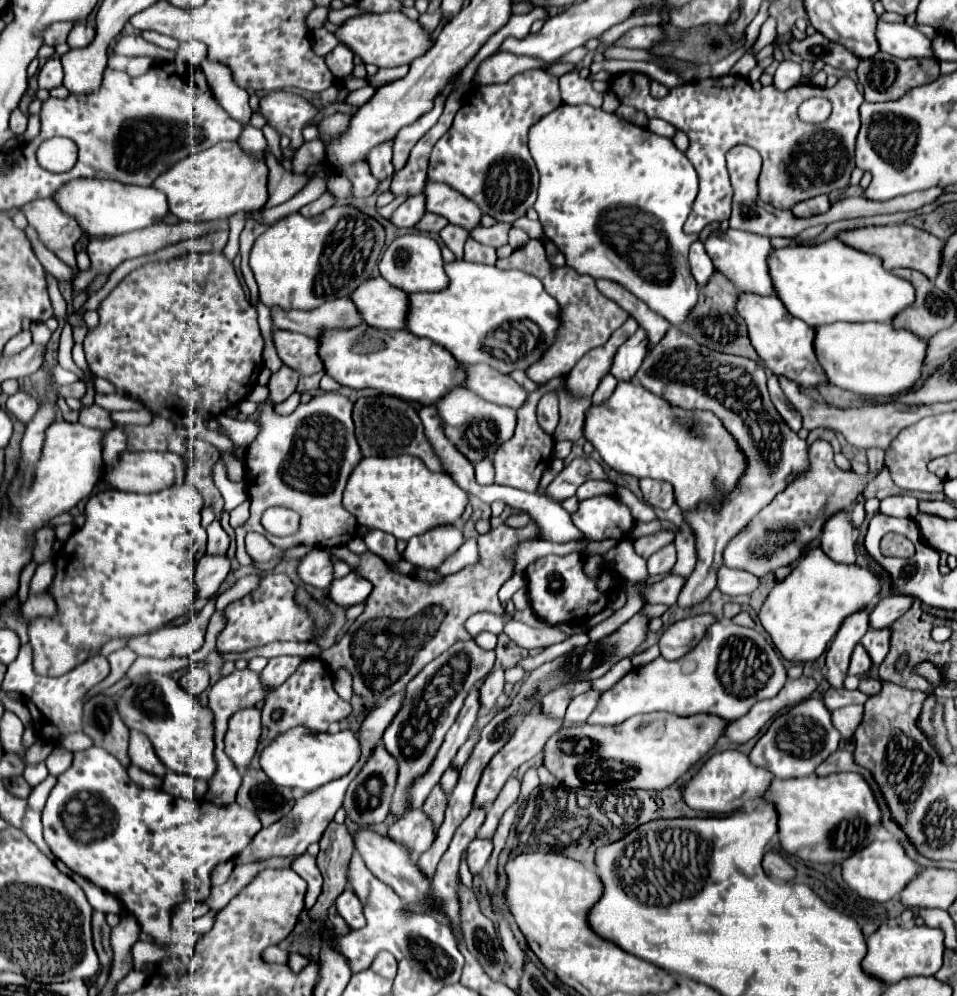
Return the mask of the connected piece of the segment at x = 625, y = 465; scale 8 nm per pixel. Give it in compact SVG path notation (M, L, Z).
M618 382L614 394L600 406L590 406L584 418L584 438L594 446L602 460L616 472L630 474L636 478L664 480L674 486L676 504L682 510L694 510L700 500L718 502L722 492L730 490L732 484L744 472L744 454L736 448L736 442L712 412L684 412L664 404L660 398L652 396L646 388L636 382Z

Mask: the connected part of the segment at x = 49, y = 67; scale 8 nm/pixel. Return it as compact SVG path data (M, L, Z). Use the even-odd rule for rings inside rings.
M52 56L38 72L38 86L44 90L52 90L62 86L62 64L58 56Z

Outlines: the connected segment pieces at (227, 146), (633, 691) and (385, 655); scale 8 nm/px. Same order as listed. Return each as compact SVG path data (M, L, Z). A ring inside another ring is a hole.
M220 142L208 150L196 152L176 162L172 168L160 174L152 186L166 194L168 208L174 216L188 222L204 222L230 218L240 210L260 210L268 200L266 176L268 166L264 162L248 160L236 142Z
M720 620L720 622L712 624L712 628L708 628L704 640L702 640L692 652L688 652L688 656L682 656L682 658L676 660L676 662L668 662L668 660L664 660L664 658L660 656L660 658L656 658L654 662L650 662L650 664L642 666L642 668L634 668L634 670L630 670L618 684L614 684L610 690L606 690L606 692L602 694L600 704L596 706L596 710L592 712L592 716L588 718L588 724L604 724L604 726L606 726L606 724L620 724L620 722L624 722L626 718L636 716L636 714L644 714L644 712L670 712L670 714L678 714L678 716L714 714L714 716L718 716L718 718L722 718L722 720L726 720L726 722L732 722L732 720L744 716L744 714L752 708L754 702L758 702L758 700L766 700L766 698L774 698L774 696L784 688L784 684L786 684L786 668L784 668L784 664L782 664L782 660L780 660L776 648L772 648L772 644L770 644L758 630L754 630L754 628L742 628L742 626L736 626L736 624L728 622L728 620Z
M534 520L522 530L498 526L478 536L480 558L476 564L444 576L438 584L392 572L392 568L370 550L354 554L346 546L332 548L330 554L344 560L352 572L366 578L372 584L372 592L364 600L364 612L350 624L342 640L320 654L322 664L330 672L342 666L348 668L354 676L354 694L364 700L374 698L380 702L392 696L392 692L400 692L400 688L406 688L406 684L420 674L420 668L446 652L454 642L468 640L464 622L472 614L482 610L504 614L498 590L514 574L514 548L526 540L542 540Z

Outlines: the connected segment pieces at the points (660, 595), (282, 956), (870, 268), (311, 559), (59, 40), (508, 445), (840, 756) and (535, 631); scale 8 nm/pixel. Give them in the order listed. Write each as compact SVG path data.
M672 574L672 576L668 576L668 580L662 580L660 584L656 584L656 588L644 588L642 598L646 598L650 604L672 606L672 604L676 604L684 582L686 582L684 576Z
M268 946L268 948L262 952L262 960L264 960L264 962L276 962L276 964L286 964L286 962L288 962L286 952L280 950L278 946Z
M838 238L812 244L788 246L768 254L768 270L776 296L788 312L808 326L832 322L890 322L896 312L914 300L912 284L882 268L882 260L842 244Z
M312 550L312 552L308 552L300 560L296 572L298 572L298 578L304 584L326 590L328 584L332 582L332 558L330 558L328 550Z
M60 22L60 24L52 24L46 32L44 32L44 44L48 46L58 46L66 42L68 32L74 28L74 22Z
M552 378L550 382L542 384L538 390L528 394L526 402L518 408L518 412L516 412L518 414L518 424L516 424L514 436L510 440L506 440L504 444L500 444L494 458L492 458L494 472L496 472L496 478L494 478L496 484L520 488L520 490L526 490L526 492L536 492L538 490L538 482L540 482L544 470L550 464L550 454L552 454L552 448L554 448L554 440L536 422L536 404L546 392L556 390L556 386L560 386L560 382L562 382L562 378Z
M836 750L830 758L826 758L818 768L816 768L816 774L818 776L828 776L828 774L834 774L834 772L864 772L864 778L866 782L872 780L872 774L862 768L862 766L856 766L852 762L852 752L848 750Z
M510 620L506 624L506 634L510 636L510 640L514 640L522 648L552 646L552 644L558 644L564 638L568 638L558 628L552 628L552 626L546 626L546 628L530 628L530 626L526 626L524 622L518 622L518 620Z

